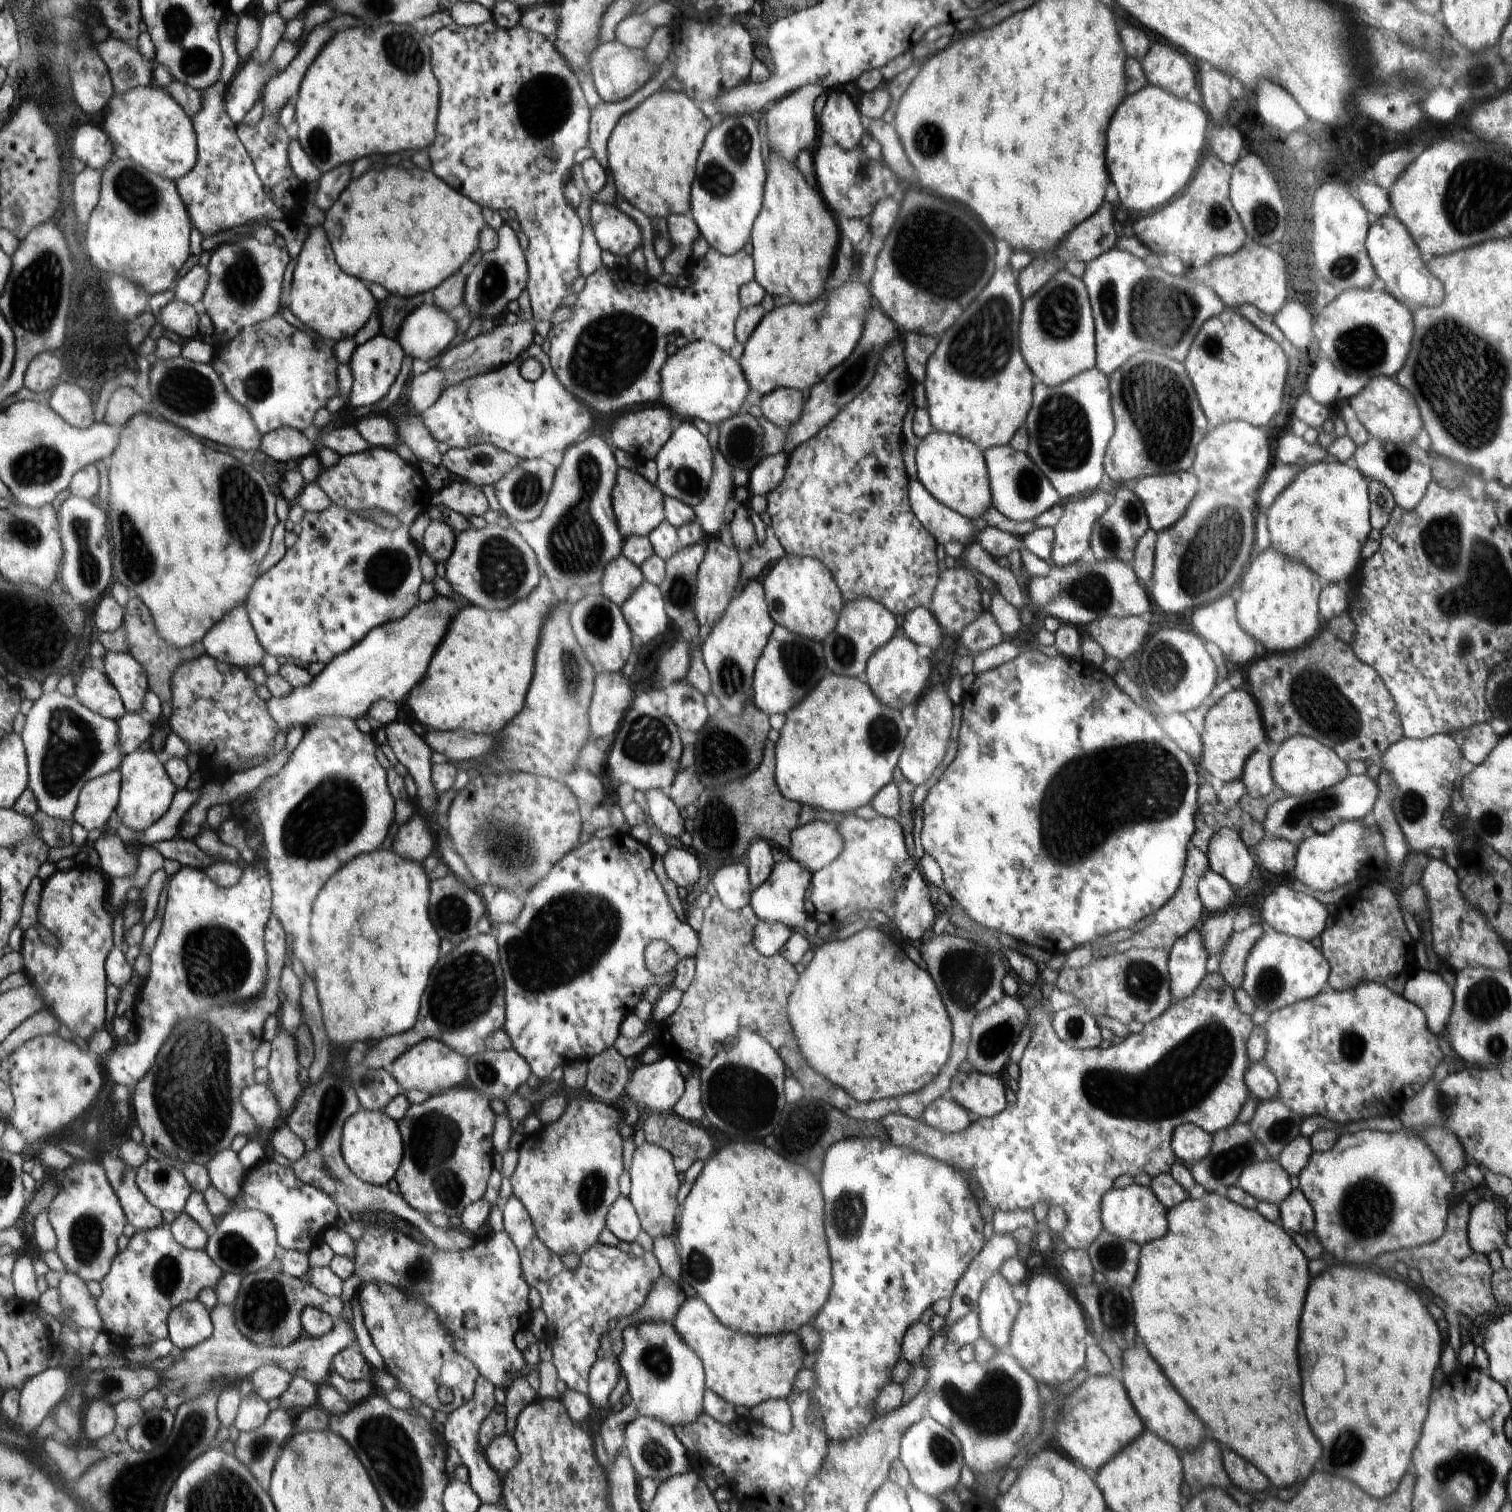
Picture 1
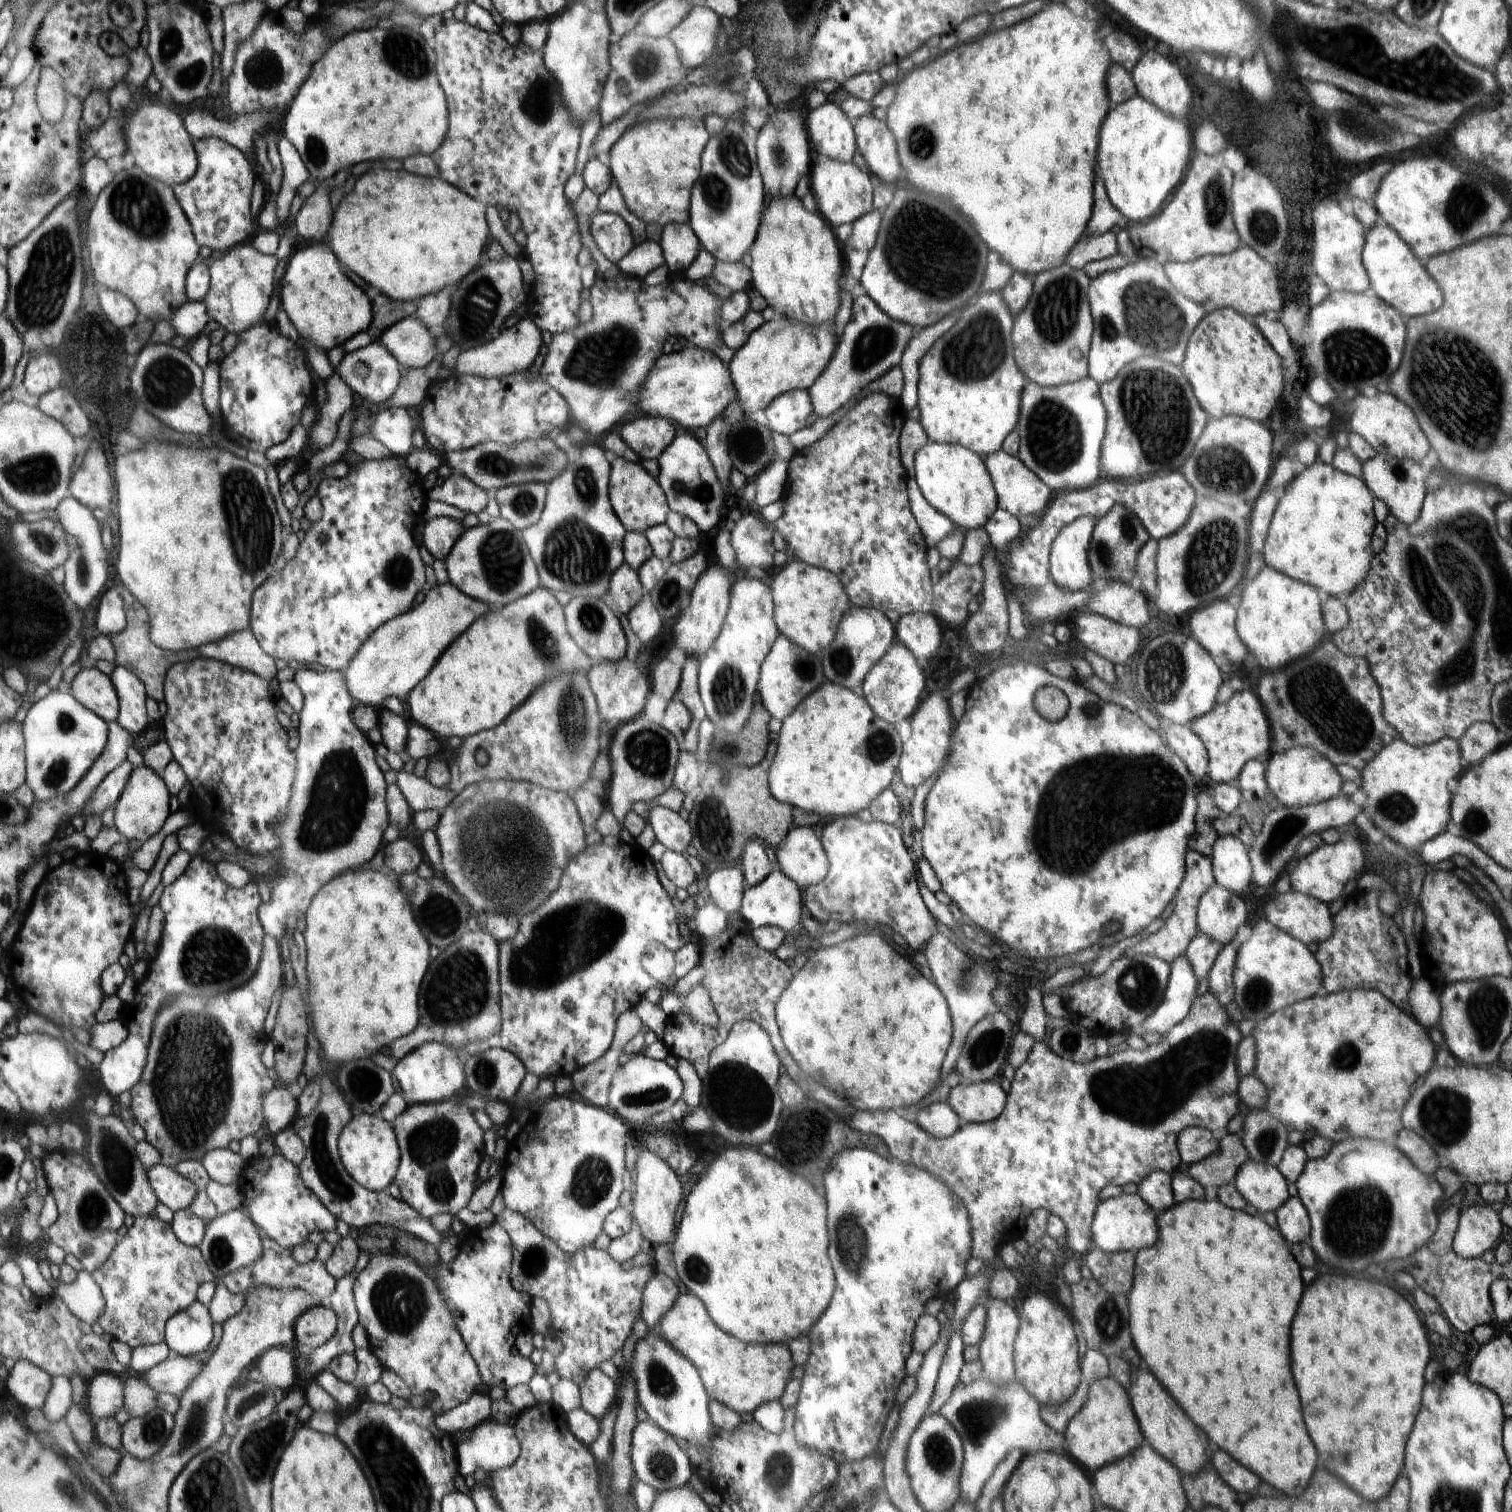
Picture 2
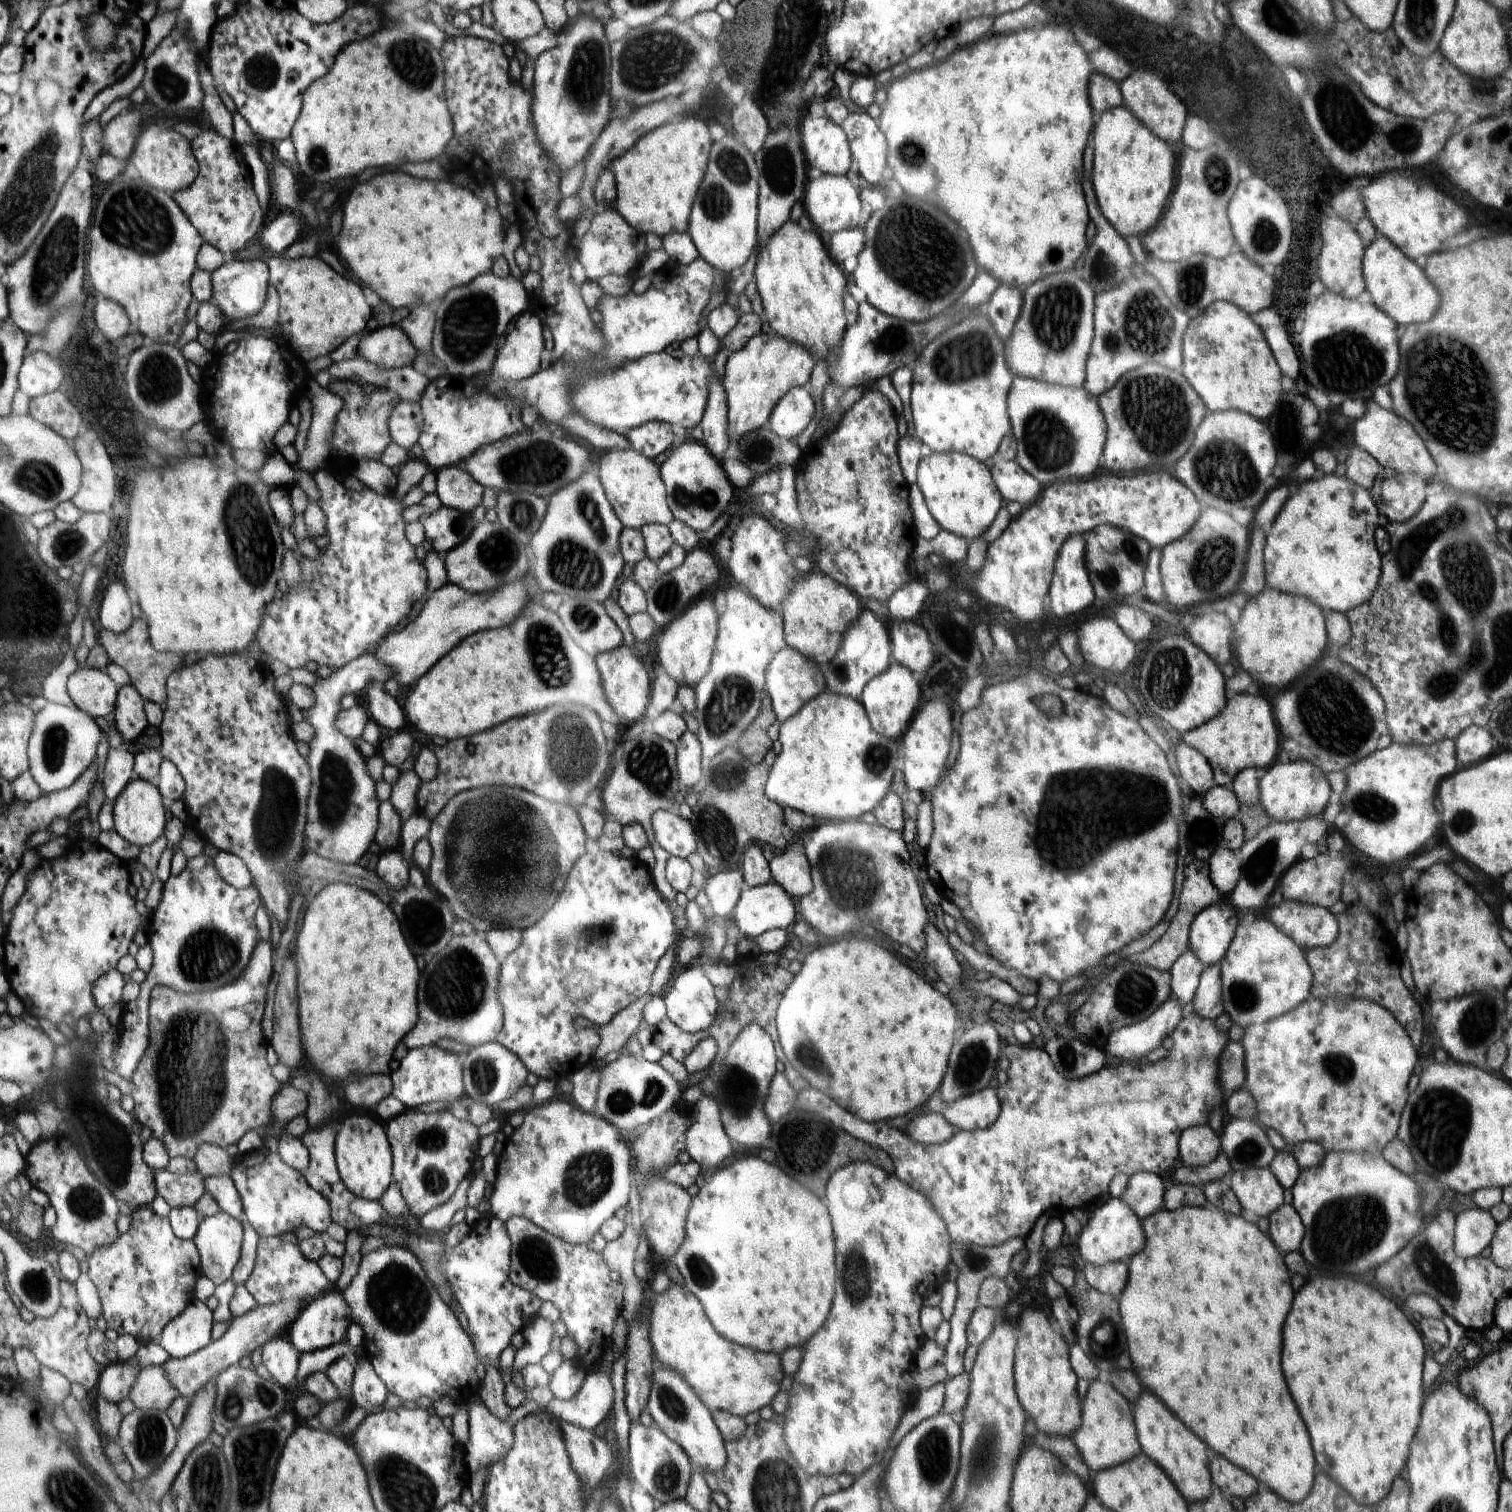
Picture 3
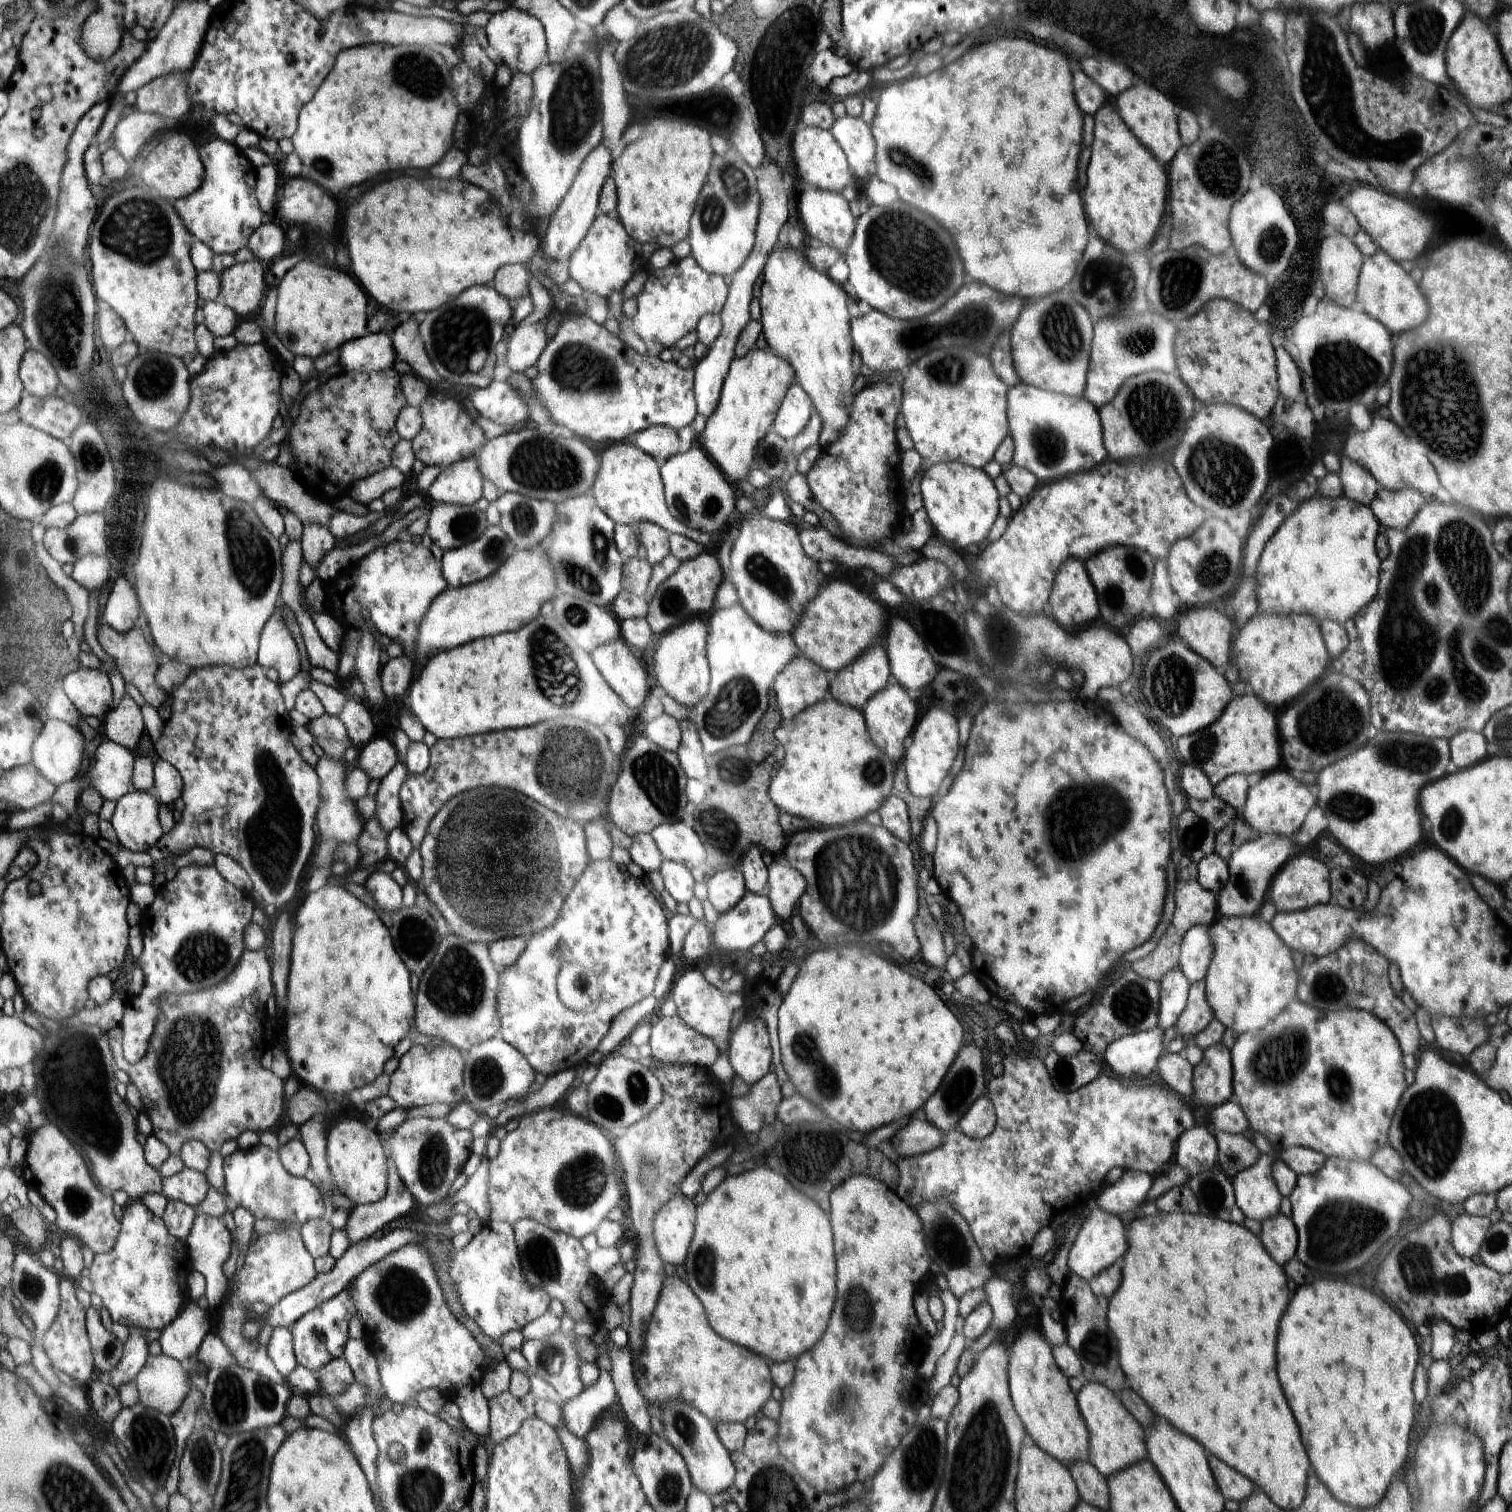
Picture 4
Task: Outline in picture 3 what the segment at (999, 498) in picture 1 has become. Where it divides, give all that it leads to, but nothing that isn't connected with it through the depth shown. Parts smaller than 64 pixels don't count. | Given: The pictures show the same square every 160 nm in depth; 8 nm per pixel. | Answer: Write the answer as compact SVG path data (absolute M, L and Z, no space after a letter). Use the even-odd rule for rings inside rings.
M997 458L991 471L1004 500L1019 502L1025 508L1039 499L1040 482L1026 472L1016 460Z

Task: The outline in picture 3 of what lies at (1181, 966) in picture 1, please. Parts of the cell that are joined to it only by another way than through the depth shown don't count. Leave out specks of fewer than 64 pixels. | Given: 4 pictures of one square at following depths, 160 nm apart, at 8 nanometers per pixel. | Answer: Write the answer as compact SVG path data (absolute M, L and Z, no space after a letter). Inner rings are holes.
M1173 995L1160 1005L1146 1020L1119 1028L1103 1043L1112 1056L1132 1062L1138 1062L1148 1056L1155 1048L1161 1046L1164 1038L1172 1036L1173 1030L1181 1019L1182 1007L1175 1001Z

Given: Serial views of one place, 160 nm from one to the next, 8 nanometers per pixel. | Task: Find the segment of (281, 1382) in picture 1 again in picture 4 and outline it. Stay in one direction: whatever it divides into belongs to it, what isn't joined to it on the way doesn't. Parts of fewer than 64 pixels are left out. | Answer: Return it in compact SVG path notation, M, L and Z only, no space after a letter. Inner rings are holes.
M276 1327L273 1330L267 1352L284 1378L298 1366L293 1351L293 1336L288 1327Z

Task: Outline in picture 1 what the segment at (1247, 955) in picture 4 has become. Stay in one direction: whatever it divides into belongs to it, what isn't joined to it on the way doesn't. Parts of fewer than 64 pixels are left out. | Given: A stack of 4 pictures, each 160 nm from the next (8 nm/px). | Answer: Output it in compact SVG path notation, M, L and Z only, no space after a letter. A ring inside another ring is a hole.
M1263 923L1263 935L1248 955L1243 976L1243 991L1250 996L1257 1009L1268 1013L1311 999L1328 988L1331 968L1316 942L1278 932Z

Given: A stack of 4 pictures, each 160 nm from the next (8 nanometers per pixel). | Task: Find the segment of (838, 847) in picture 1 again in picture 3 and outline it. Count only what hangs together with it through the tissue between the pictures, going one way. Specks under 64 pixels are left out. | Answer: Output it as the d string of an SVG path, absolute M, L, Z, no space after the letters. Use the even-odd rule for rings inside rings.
M790 846L782 854L769 861L774 882L778 883L790 898L810 894L814 884L811 880L811 866L802 847Z

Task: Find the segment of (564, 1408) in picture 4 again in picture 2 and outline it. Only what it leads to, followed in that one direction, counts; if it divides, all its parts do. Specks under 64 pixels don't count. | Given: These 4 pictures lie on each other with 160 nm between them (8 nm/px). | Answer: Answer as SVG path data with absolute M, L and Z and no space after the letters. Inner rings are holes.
M596 1368L596 1371L592 1371L587 1380L579 1385L583 1400L581 1410L586 1410L590 1416L601 1421L608 1408L616 1403L614 1399L617 1396L617 1387L617 1381Z

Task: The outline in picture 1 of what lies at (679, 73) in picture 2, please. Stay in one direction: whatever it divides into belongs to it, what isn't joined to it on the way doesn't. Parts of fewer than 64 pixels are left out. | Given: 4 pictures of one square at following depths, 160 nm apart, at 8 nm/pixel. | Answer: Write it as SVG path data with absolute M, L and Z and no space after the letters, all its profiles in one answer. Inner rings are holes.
M604 39L592 53L593 81L600 98L615 103L633 95L651 76L654 66L645 57L645 50L625 47L618 39Z

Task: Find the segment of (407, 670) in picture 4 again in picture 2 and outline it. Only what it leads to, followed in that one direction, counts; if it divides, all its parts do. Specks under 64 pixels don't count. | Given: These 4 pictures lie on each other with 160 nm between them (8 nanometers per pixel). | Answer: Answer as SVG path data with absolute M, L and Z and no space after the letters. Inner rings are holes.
M295 670L293 682L304 695L304 707L296 717L299 772L286 820L272 824L282 842L277 855L281 869L269 902L259 908L264 933L279 942L285 941L289 916L304 918L316 894L332 878L373 859L390 824L385 773L376 766L372 744L352 722L353 698L342 671Z

